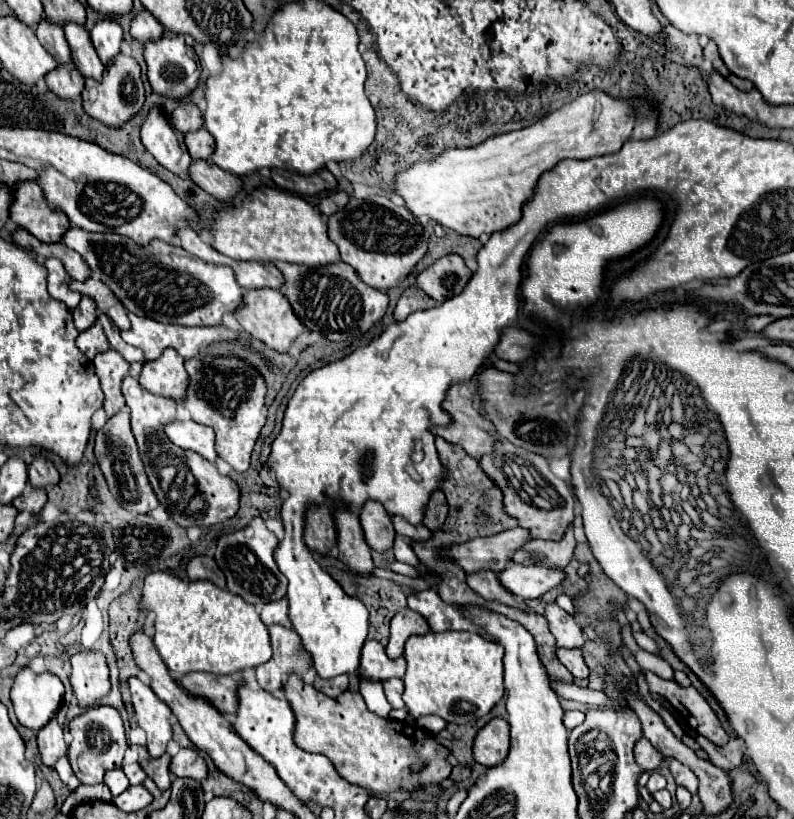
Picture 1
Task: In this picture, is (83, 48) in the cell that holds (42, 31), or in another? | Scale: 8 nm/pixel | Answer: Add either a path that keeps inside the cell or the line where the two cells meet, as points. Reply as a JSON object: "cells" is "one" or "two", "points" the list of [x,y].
{"cells":"two","points":[[64,28],[67,43],[69,43],[69,47],[71,48],[72,62]]}

